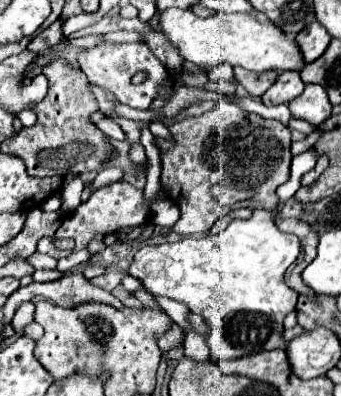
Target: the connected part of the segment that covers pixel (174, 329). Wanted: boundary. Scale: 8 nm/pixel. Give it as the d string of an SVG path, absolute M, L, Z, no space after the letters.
M172 324L172 326L166 330L166 334L158 338L158 346L166 352L166 350L178 346L180 340L182 340L182 328L180 328L178 324Z

